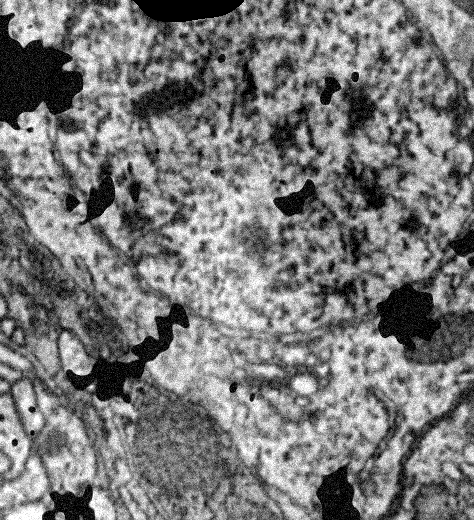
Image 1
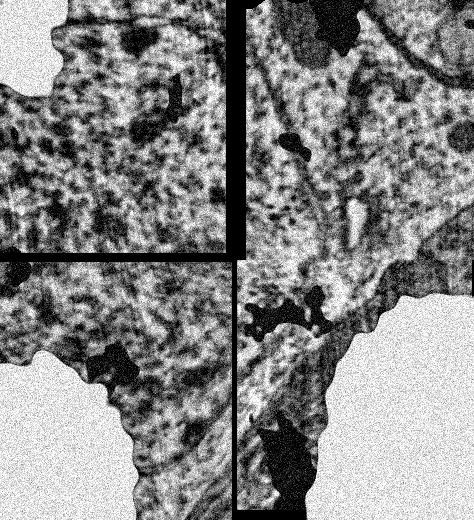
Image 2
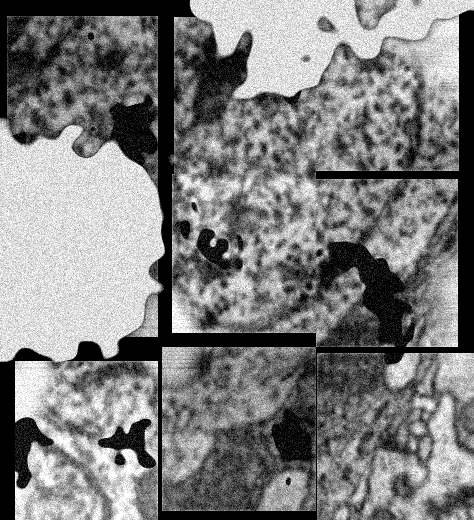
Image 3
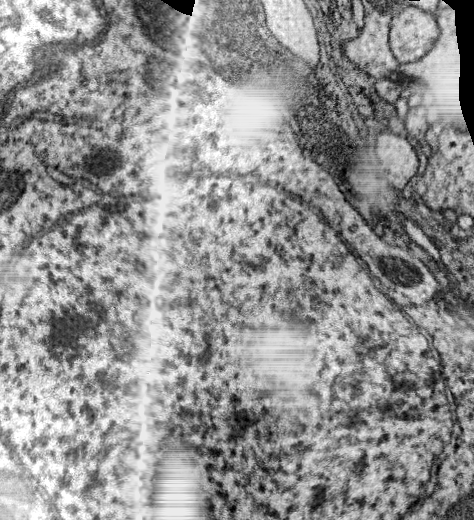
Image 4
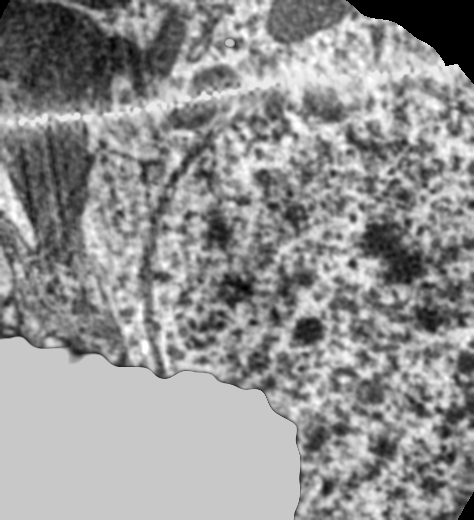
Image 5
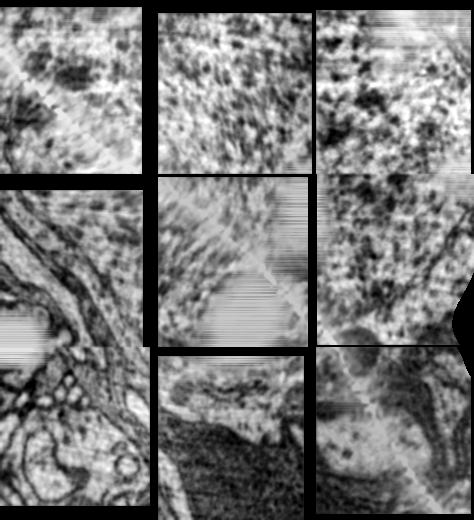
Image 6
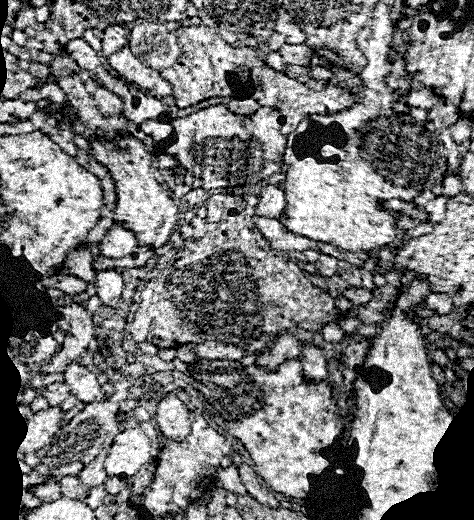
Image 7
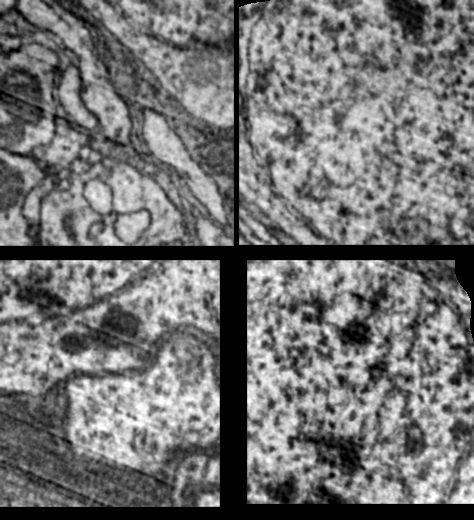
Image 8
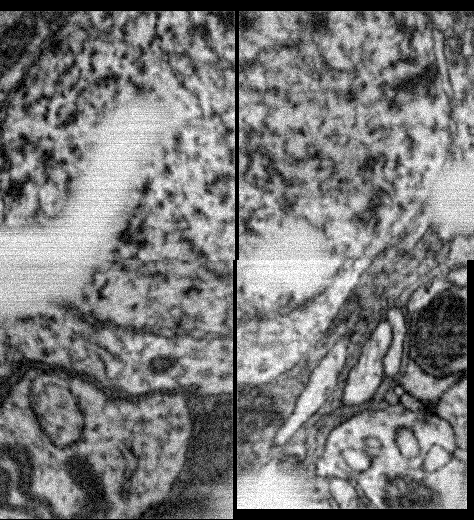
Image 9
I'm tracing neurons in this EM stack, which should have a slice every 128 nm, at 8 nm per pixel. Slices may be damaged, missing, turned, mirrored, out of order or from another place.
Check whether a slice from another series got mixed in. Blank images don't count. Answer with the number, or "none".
7

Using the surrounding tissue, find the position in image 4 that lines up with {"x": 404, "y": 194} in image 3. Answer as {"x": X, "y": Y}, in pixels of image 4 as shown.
{"x": 424, "y": 326}

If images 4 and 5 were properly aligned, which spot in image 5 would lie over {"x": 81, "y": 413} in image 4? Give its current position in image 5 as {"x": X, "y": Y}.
{"x": 430, "y": 202}

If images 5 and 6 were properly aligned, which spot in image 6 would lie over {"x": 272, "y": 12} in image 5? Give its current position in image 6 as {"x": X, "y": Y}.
{"x": 446, "y": 351}

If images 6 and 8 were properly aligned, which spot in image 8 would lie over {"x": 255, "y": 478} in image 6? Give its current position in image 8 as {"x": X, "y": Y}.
{"x": 51, "y": 444}

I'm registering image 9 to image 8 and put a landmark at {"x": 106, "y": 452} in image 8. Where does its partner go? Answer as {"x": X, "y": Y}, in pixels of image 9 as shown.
{"x": 143, "y": 474}

